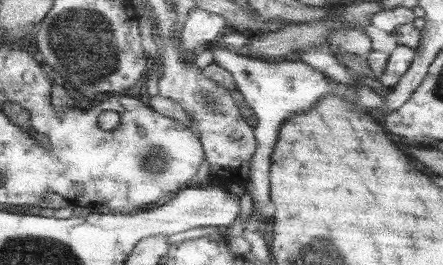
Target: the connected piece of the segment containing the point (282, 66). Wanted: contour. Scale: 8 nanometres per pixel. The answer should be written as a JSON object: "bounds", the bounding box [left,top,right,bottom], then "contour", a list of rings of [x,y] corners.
{"bounds":[211,46,346,214],"contour":[[[211,46],[211,49],[214,62],[232,74],[238,90],[244,95],[244,102],[252,108],[258,118],[258,124],[255,126],[257,151],[250,162],[250,180],[246,184],[246,190],[252,196],[256,211],[261,214],[266,202],[271,200],[270,171],[274,154],[273,148],[278,144],[280,129],[284,126],[285,121],[294,118],[297,114],[312,110],[319,100],[331,94],[341,96],[346,90],[346,86],[332,80],[309,64],[292,58],[267,61],[236,54],[225,47]]]}

